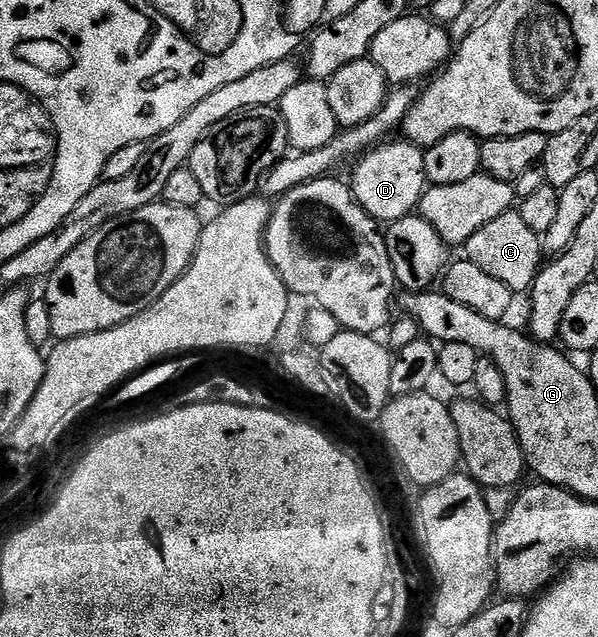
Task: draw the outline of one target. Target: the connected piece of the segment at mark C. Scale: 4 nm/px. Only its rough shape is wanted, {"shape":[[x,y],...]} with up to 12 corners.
{"shape":[[517,209],[465,242],[468,262],[528,292],[543,266],[541,237]]}

